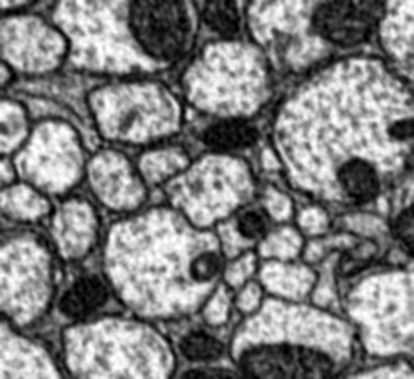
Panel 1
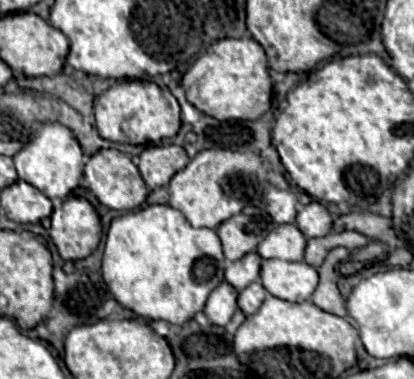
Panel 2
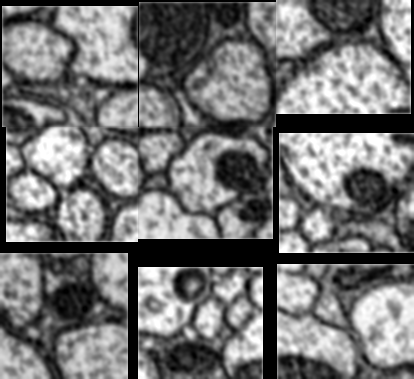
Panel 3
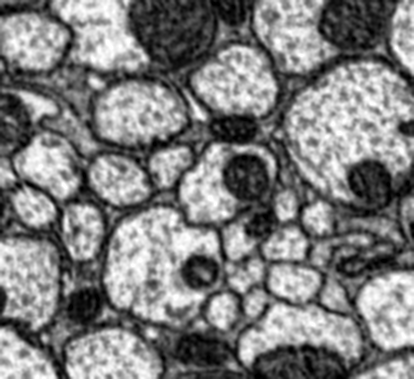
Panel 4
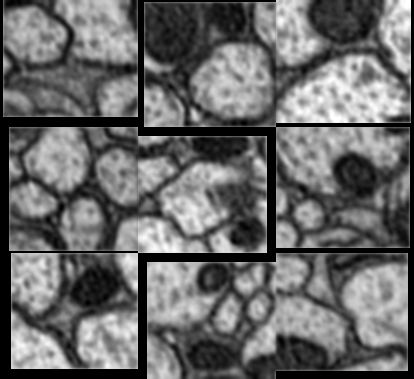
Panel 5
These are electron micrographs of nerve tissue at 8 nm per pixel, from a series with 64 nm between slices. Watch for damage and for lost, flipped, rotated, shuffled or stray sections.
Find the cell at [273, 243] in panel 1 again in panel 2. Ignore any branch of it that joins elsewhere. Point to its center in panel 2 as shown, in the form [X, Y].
[285, 242]

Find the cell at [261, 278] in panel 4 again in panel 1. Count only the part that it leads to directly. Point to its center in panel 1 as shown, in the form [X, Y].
[237, 273]

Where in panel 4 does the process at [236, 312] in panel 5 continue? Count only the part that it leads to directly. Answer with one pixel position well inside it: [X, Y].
[222, 312]

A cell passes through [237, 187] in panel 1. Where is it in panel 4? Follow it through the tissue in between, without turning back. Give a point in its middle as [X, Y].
[226, 179]

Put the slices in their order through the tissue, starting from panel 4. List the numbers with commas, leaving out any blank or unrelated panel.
4, 3, 2, 5, 1

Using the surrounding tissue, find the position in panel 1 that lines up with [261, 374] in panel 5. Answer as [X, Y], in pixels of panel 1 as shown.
[253, 365]

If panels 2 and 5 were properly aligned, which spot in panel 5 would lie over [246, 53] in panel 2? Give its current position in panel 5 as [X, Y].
[251, 55]

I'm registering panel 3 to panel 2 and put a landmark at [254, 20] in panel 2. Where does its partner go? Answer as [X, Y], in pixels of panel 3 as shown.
[254, 21]

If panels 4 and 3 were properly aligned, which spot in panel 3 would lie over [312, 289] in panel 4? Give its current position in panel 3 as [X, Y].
[309, 299]

